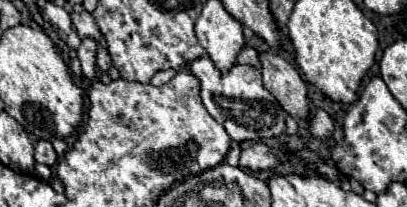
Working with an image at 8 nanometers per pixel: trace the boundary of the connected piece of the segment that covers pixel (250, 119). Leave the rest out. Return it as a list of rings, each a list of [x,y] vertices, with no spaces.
[[[200,57],[192,61],[190,69],[202,83],[202,103],[208,113],[228,131],[234,141],[260,141],[268,137],[278,137],[284,133],[286,111],[274,99],[270,91],[262,85],[262,75],[256,67],[250,65],[234,65],[228,73],[220,73],[208,57]]]

